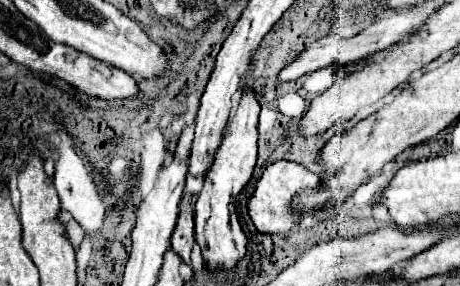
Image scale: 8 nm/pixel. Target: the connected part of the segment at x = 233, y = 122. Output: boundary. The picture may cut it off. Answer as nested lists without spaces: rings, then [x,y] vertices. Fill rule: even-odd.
[[[240,90],[240,100],[234,110],[234,116],[228,120],[228,126],[222,134],[222,142],[214,154],[214,162],[204,178],[204,186],[196,198],[196,240],[202,248],[204,262],[212,268],[232,268],[246,254],[246,234],[236,214],[236,200],[242,188],[248,184],[256,154],[258,154],[258,114],[260,104],[254,90]]]

